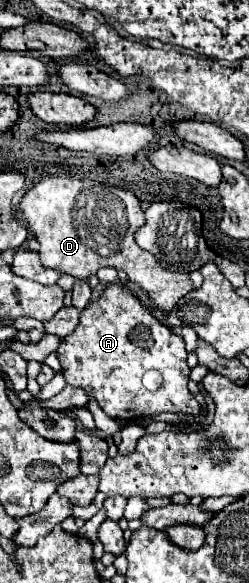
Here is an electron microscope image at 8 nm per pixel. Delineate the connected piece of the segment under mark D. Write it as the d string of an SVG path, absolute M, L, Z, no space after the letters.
M50 177L34 185L18 209L40 243L44 267L56 267L80 281L86 281L100 267L122 269L130 281L148 291L150 301L162 311L172 311L194 289L190 273L166 271L152 253L136 247L134 233L144 225L142 201L122 187L92 179Z

